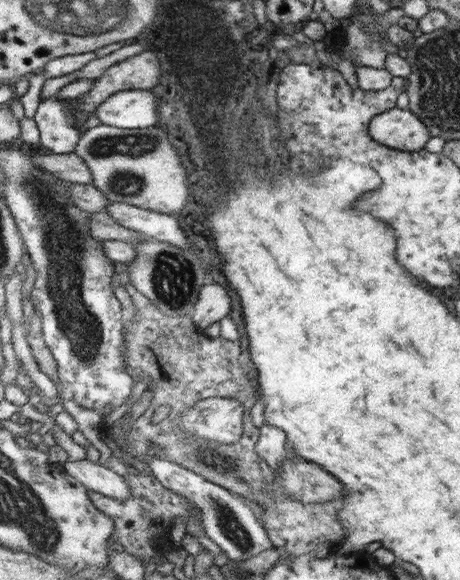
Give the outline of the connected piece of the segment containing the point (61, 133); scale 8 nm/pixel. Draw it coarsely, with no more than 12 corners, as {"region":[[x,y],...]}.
{"region":[[55,94],[34,115],[40,145],[53,154],[74,153],[81,118]]}

